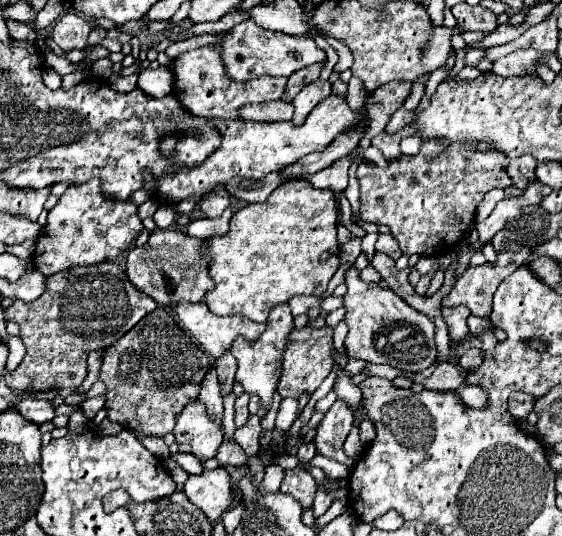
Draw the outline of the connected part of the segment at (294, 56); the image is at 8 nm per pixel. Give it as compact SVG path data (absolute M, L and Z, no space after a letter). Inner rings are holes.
M245 20L245 22L237 24L231 30L231 34L227 34L225 38L219 38L215 34L203 34L203 36L195 36L195 38L175 42L165 50L165 54L173 56L175 50L185 52L185 50L193 50L197 46L213 46L213 44L223 46L223 62L227 66L227 74L237 82L247 82L251 78L257 78L257 76L263 76L263 74L291 76L293 72L297 72L305 66L327 60L327 54L323 50L319 50L317 44L309 36L289 36L289 34L283 34L283 32L265 30L259 24L255 24L253 20Z

